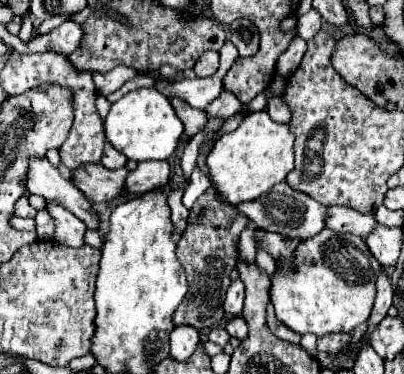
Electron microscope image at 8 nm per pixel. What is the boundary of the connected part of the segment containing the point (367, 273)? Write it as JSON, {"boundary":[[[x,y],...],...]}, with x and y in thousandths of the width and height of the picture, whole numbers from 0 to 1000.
{"boundary":[[[797,615],[772,636],[748,642],[728,668],[723,701],[688,701],[673,733],[668,807],[683,850],[738,893],[802,898],[817,888],[871,888],[911,856],[931,791],[926,738],[936,695],[916,684],[901,636]]]}

